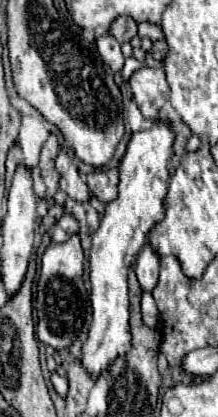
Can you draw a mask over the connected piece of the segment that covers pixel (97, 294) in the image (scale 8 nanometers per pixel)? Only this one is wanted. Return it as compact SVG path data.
M157 121L149 131L141 131L131 137L127 153L119 165L119 195L107 203L105 215L93 233L93 245L89 251L93 321L87 341L81 347L81 365L93 379L99 379L119 355L125 355L125 351L131 349L127 271L141 247L147 243L151 227L163 219L163 199L169 183L167 163L173 139L173 131L163 121Z

